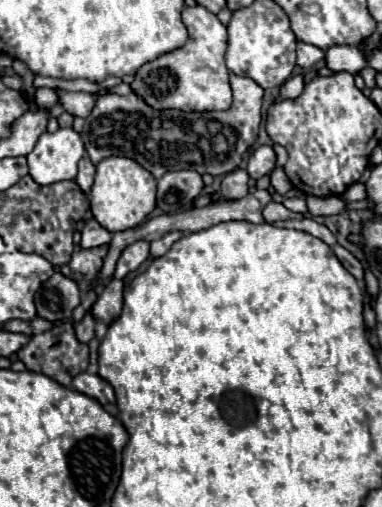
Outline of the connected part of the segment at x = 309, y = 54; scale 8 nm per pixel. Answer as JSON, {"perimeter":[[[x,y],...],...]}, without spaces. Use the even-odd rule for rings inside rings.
{"perimeter":[[[298,42],[298,60],[296,60],[298,66],[310,68],[316,62],[320,62],[322,58],[324,58],[324,50],[320,50],[312,44],[306,44],[306,42]]]}

